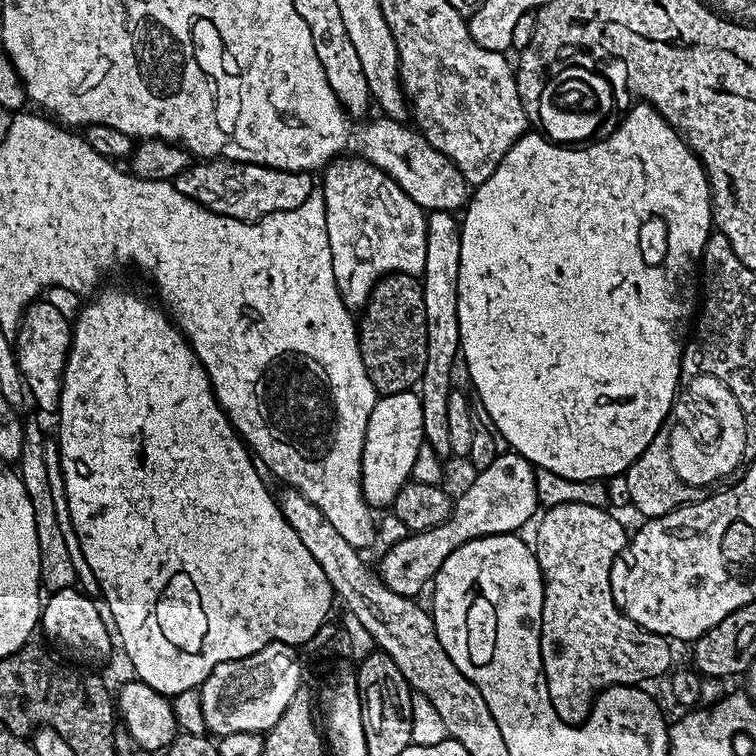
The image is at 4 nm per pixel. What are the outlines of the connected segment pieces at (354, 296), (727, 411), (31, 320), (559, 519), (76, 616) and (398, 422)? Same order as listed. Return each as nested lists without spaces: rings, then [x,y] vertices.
[[[345,154],[332,161],[323,169],[324,185],[322,191],[324,194],[324,205],[326,206],[326,234],[330,238],[330,254],[332,255],[332,265],[334,266],[334,282],[338,286],[338,294],[342,298],[342,302],[348,308],[348,311],[356,314],[363,309],[368,303],[368,296],[372,293],[372,287],[379,282],[383,276],[388,276],[392,272],[405,272],[411,276],[420,278],[424,274],[426,266],[426,238],[427,238],[427,220],[425,209],[418,206],[418,202],[414,202],[414,198],[410,198],[410,194],[406,194],[406,190],[402,190],[402,186],[398,186],[398,182],[394,182],[394,178],[390,178],[390,174],[386,174],[378,166],[374,166],[370,162],[361,160],[358,156]]]
[[[725,402],[720,404],[680,404],[673,403],[668,411],[668,417],[664,419],[664,425],[660,427],[666,438],[666,454],[670,458],[669,470],[678,474],[679,480],[700,482],[696,480],[728,480],[731,481],[737,475],[734,466],[738,466],[738,460],[742,459],[742,418],[738,412],[738,405]]]
[[[37,298],[24,309],[24,315],[20,317],[20,327],[16,329],[14,337],[14,351],[16,365],[20,368],[20,377],[24,379],[24,386],[30,400],[33,400],[42,411],[56,414],[60,411],[60,391],[64,381],[64,367],[72,345],[72,324],[64,317],[64,312],[58,305],[51,304],[50,301],[44,299]]]
[[[574,501],[554,505],[539,517],[540,525],[536,528],[534,551],[544,579],[540,653],[546,690],[550,694],[554,714],[558,714],[564,724],[583,724],[592,711],[597,695],[605,688],[640,686],[645,683],[643,680],[652,680],[673,667],[673,645],[665,637],[639,628],[616,604],[616,592],[612,588],[612,563],[623,548],[625,551],[629,547],[630,536],[624,533],[619,518],[611,516],[607,510],[604,506],[595,508]]]
[[[73,586],[51,593],[40,609],[39,627],[42,632],[44,628],[45,634],[48,635],[47,643],[65,661],[76,666],[96,666],[92,664],[102,663],[111,654],[114,636],[101,605],[96,605],[86,593],[79,592],[78,589],[79,587]]]
[[[409,390],[380,396],[366,426],[366,442],[362,446],[360,463],[360,488],[369,506],[376,510],[391,506],[398,490],[402,490],[402,486],[412,480],[414,458],[418,458],[418,450],[425,444],[419,395]]]

